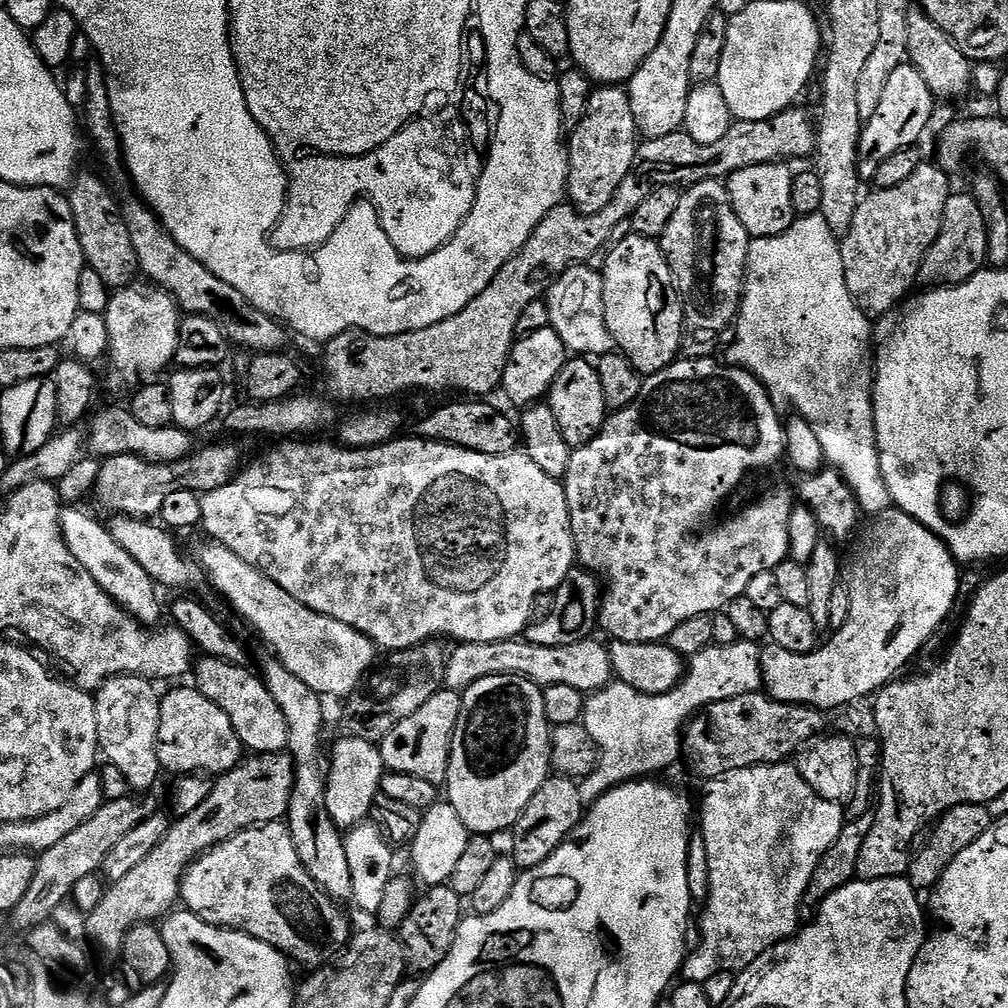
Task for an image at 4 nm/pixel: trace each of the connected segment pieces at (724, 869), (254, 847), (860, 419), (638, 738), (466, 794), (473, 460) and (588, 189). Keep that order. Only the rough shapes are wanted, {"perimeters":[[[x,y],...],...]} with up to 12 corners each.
{"perimeters":[[[795,763],[703,785],[700,945],[739,974],[801,927],[845,831]],[[287,823],[199,856],[180,900],[308,970],[354,928]],[[819,214],[749,243],[727,363],[893,507],[874,324]],[[761,645],[691,657],[666,694],[613,682],[584,702],[591,806],[682,756],[689,720],[761,691]],[[544,688],[463,689],[446,785],[469,833],[518,822],[548,781]],[[277,443],[203,531],[403,654],[574,571],[523,450]],[[620,86],[571,129],[567,199],[598,214],[630,174],[638,129]]]}

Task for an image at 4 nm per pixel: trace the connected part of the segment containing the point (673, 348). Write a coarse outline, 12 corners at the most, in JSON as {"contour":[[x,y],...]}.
{"contour":[[615,241],[603,270],[612,343],[645,377],[686,337],[657,241]]}

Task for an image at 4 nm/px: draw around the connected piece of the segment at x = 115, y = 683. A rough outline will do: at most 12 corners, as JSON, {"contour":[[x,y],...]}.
{"contour":[[141,676],[95,693],[98,742],[136,794],[162,777],[160,698]]}

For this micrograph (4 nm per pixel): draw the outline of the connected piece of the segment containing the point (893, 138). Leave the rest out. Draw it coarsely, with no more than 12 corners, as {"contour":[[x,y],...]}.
{"contour":[[912,64],[890,74],[860,132],[858,174],[921,143],[937,97]]}

